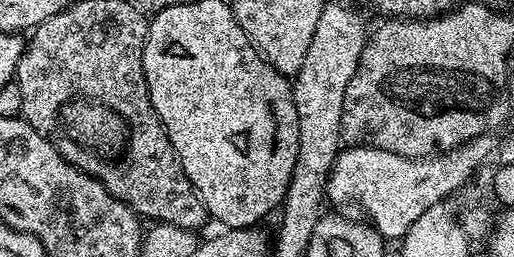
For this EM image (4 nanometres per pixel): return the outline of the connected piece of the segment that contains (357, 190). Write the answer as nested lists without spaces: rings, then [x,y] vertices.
[[[480,135],[478,139],[472,139],[470,143],[463,143],[459,147],[453,147],[449,151],[443,151],[436,155],[426,155],[423,159],[408,159],[399,153],[387,153],[387,149],[375,149],[374,147],[346,146],[338,151],[337,159],[333,162],[333,168],[329,174],[329,186],[327,188],[327,199],[333,203],[358,203],[366,211],[368,222],[372,223],[386,241],[400,241],[405,238],[407,229],[431,205],[446,202],[469,178],[473,170],[484,161],[489,155],[489,150],[494,150],[495,143],[492,143],[489,135]]]

